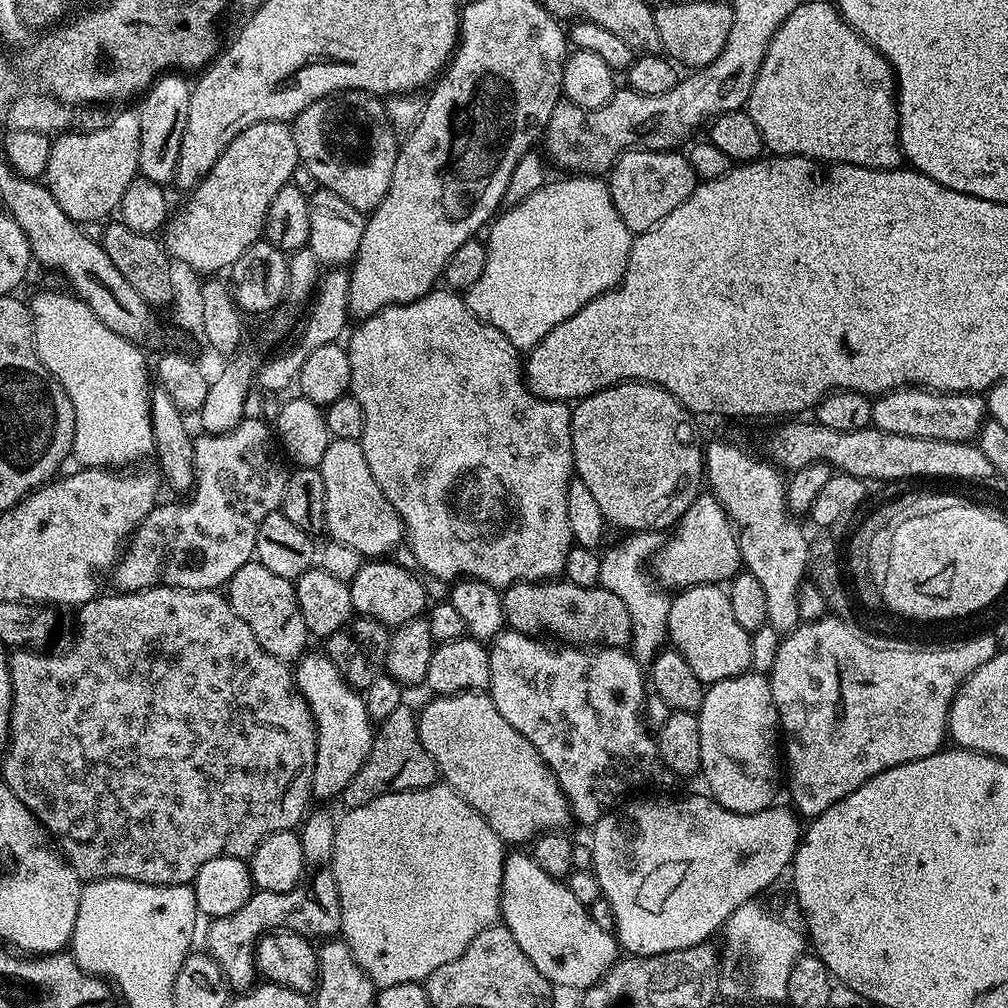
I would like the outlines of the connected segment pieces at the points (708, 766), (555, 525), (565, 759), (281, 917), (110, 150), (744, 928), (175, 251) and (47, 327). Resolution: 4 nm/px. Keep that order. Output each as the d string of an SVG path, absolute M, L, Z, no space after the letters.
M749 670L740 676L707 685L698 715L702 734L700 772L708 783L707 791L712 799L731 812L759 812L762 808L773 807L776 787L782 784L782 768L776 765L776 752L778 756L782 733L769 677Z
M433 290L428 292L422 298L418 298L409 304L395 304L389 308L384 308L378 314L373 316L365 316L359 321L360 324L356 329L351 329L350 335L346 340L348 349L348 357L350 358L350 370L352 371L352 386L350 394L362 406L362 414L366 414L366 427L362 430L362 438L359 440L362 446L362 454L366 454L366 462L370 466L370 474L374 474L374 482L378 482L378 486L382 486L382 494L386 494L386 498L394 506L394 510L398 510L398 514L404 523L404 531L406 533L406 546L414 554L414 558L418 558L420 568L428 571L429 577L437 580L447 580L455 582L461 578L471 578L480 580L483 584L488 584L497 590L509 588L511 584L517 584L523 580L533 582L543 582L559 577L563 573L566 566L566 554L574 547L574 541L570 534L570 518L566 516L566 500L568 498L568 486L574 476L574 465L572 462L572 408L562 400L547 400L541 396L536 396L526 383L526 368L522 363L521 353L515 346L506 339L503 334L489 324L487 320L479 320L476 315L468 309L468 301L463 295L457 294L452 290Z
M505 630L491 641L488 657L488 688L494 706L498 706L498 714L502 714L502 718L506 718L506 722L510 722L510 726L514 726L514 730L518 730L518 734L527 738L538 754L542 754L558 778L575 819L577 816L587 826L594 826L625 798L639 793L636 792L639 788L665 775L655 735L642 715L646 699L646 672L631 651L599 646L561 646L540 636Z
M309 811L298 828L300 841L304 843L305 877L294 890L274 894L253 891L252 896L234 914L217 916L208 928L206 951L224 971L229 989L237 993L247 992L258 980L256 965L256 944L267 932L283 930L296 932L299 936L332 938L340 932L342 910L338 898L338 886L332 877L332 855L334 854L334 834L337 817L328 812Z
M135 111L118 113L105 128L55 137L43 174L50 194L54 194L54 202L81 226L89 226L95 220L107 221L119 209L126 186L130 186L140 171L139 145L140 118Z
M759 899L747 900L730 914L723 926L719 995L732 1000L757 1000L760 1004L767 1000L784 1002L788 999L790 970L794 970L794 962L806 952L806 936L760 903Z
M267 120L242 130L242 134L238 134L238 138L234 138L234 142L222 150L218 162L214 162L202 182L187 193L188 201L163 229L162 243L169 257L176 262L181 260L186 267L196 272L210 272L206 274L220 274L223 268L224 271L231 269L232 264L238 262L238 258L242 258L242 254L246 254L246 250L250 250L250 246L254 246L254 242L263 237L270 202L274 202L274 194L278 194L278 190L282 190L282 186L291 181L297 163L294 138L287 123Z
M40 292L30 300L32 329L36 335L38 358L50 370L50 374L66 390L74 406L76 429L72 443L72 456L77 465L86 468L120 470L135 465L143 456L151 457L154 452L154 430L150 424L150 364L144 361L133 341L122 338L110 330L75 295L63 296L60 292Z

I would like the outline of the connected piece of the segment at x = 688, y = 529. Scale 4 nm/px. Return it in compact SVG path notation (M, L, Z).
M697 496L672 534L669 540L667 538L661 543L659 552L654 556L654 575L665 589L683 590L693 588L695 584L720 584L731 581L741 571L738 530L717 496Z

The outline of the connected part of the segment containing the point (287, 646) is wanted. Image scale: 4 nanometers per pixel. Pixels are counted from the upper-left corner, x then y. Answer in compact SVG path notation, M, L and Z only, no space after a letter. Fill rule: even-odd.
M255 558L246 562L238 574L228 579L226 595L234 614L250 626L254 638L262 642L262 650L266 654L274 654L274 658L285 662L299 661L309 651L310 633L306 626L306 618L302 618L302 610L298 610L296 585L293 581L266 570Z

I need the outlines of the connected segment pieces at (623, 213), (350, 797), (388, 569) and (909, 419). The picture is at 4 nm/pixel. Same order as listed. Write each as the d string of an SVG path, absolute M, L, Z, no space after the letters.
M639 147L616 159L606 183L618 214L631 232L639 234L658 226L670 210L682 206L696 189L698 178L683 151Z
M402 702L398 710L391 712L390 718L379 721L372 737L370 754L366 754L366 762L362 762L362 770L354 774L350 786L346 786L344 791L342 800L343 803L346 802L348 808L366 806L366 802L387 792L413 792L437 783L436 763L420 741L417 719L417 713L411 712L408 704Z
M372 558L361 563L350 581L353 613L369 616L389 626L399 626L417 619L430 600L425 581L420 581L418 577L416 572L406 570L388 558Z
M919 386L895 388L872 400L872 424L890 434L975 441L986 421L986 400L971 392L937 392Z

